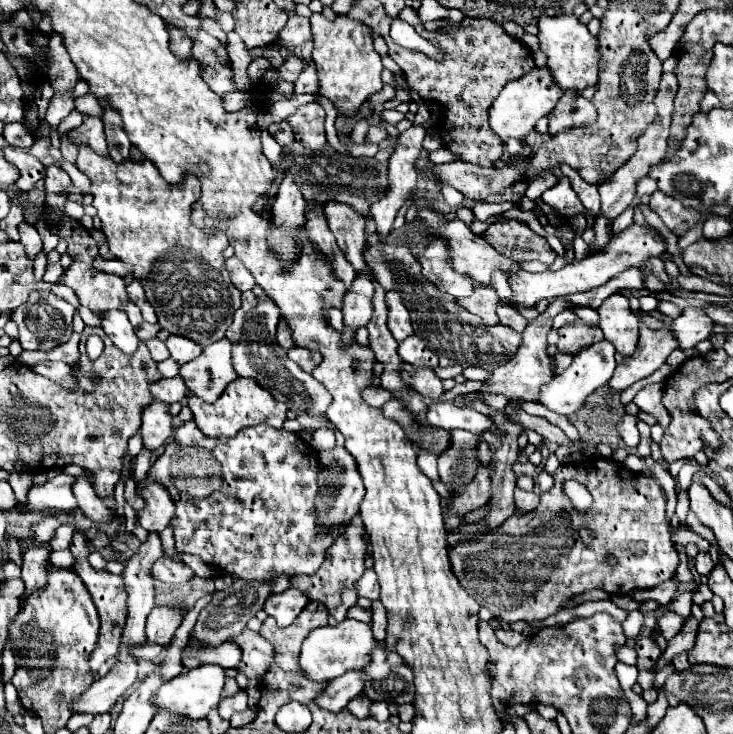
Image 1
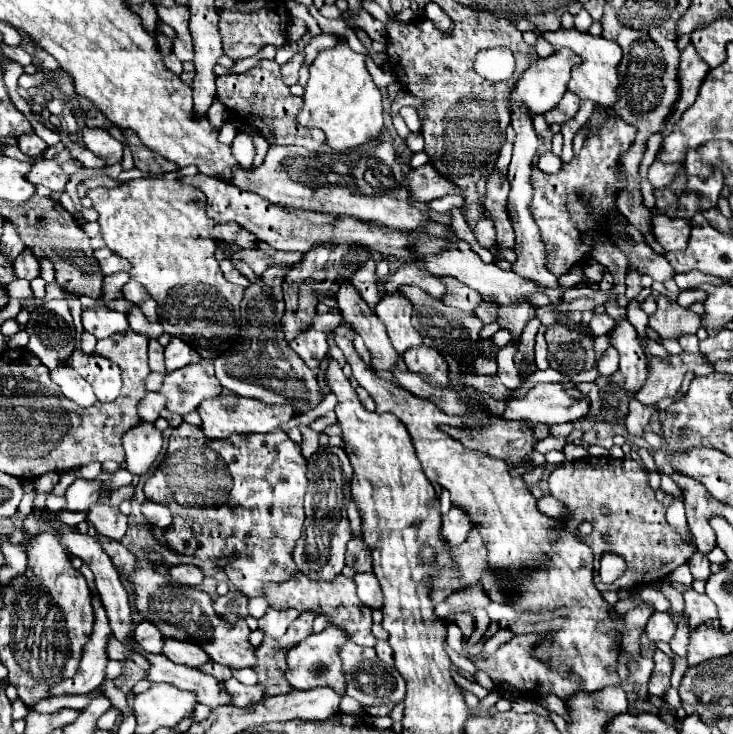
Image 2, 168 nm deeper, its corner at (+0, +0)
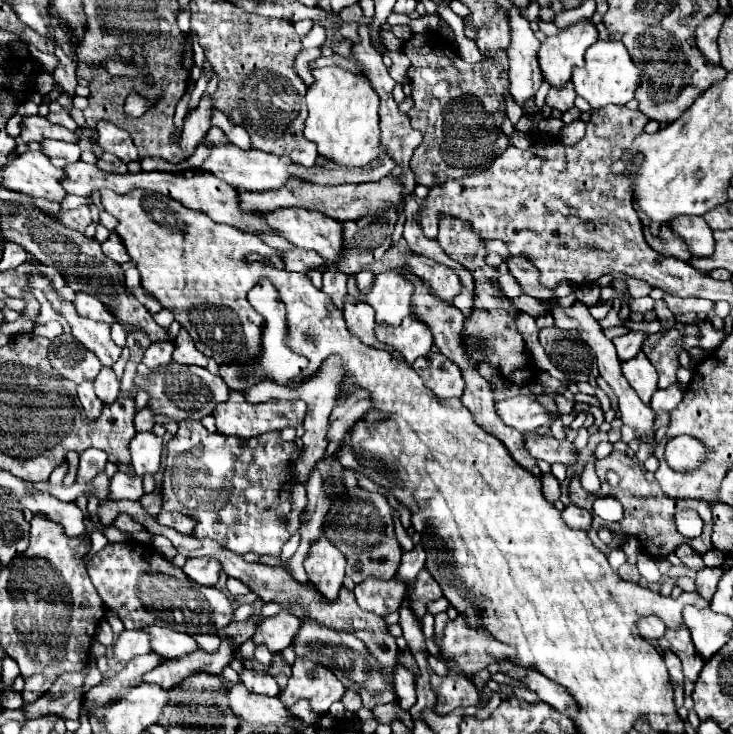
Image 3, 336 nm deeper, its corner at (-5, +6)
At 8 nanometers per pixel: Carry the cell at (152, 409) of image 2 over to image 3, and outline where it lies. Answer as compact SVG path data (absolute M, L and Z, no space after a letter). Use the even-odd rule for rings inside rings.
M148 408L140 410L134 416L134 428L136 428L136 432L150 432L152 426L154 426L154 412L150 412Z

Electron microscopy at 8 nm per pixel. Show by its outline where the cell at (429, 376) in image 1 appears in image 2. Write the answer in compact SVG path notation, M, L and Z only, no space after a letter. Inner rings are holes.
M337 280L337 282L339 282L339 292L335 298L339 302L341 316L347 322L351 322L357 334L365 340L365 346L369 348L369 354L371 354L371 366L375 370L393 372L401 356L393 350L393 344L385 332L385 326L381 324L379 318L373 316L371 308L365 304L359 292L353 286L349 286L349 282L345 280Z

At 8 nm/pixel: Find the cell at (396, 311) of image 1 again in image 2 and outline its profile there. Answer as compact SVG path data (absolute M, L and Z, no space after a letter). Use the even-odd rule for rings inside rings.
M395 292L393 296L383 296L375 306L375 314L387 326L387 334L399 354L403 354L411 346L421 344L421 334L411 326L413 306L403 294Z

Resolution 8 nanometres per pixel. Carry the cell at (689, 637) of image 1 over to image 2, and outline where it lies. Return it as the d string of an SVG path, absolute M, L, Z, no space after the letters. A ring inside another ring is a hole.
M693 588L685 592L685 614L687 614L687 628L689 632L697 630L697 626L715 620L717 618L717 608L715 604L707 598L707 594L699 594Z

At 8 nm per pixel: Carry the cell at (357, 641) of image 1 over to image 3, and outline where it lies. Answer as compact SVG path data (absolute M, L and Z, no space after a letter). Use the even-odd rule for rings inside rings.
M298 658L292 664L288 686L280 692L280 702L290 708L304 698L310 702L310 708L316 714L326 714L328 708L342 698L344 690L346 688L342 686L342 682L328 668Z

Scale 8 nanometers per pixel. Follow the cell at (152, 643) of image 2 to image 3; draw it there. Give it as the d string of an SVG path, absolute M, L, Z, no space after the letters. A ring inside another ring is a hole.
M124 630L112 648L112 654L118 662L128 662L138 654L148 654L150 648L150 636L144 630Z

